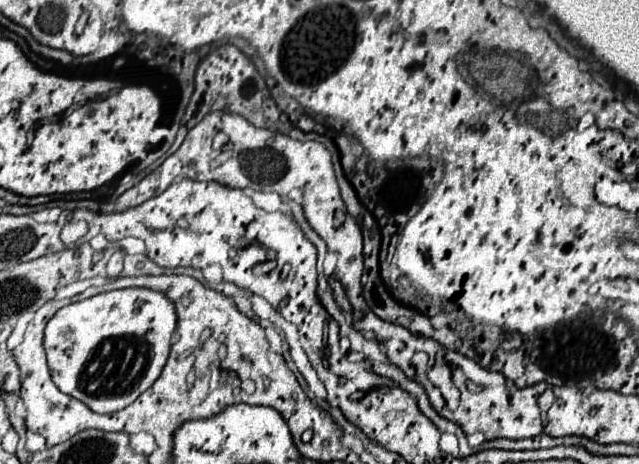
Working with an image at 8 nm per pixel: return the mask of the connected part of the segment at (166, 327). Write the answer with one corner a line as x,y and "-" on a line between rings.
134,287
108,291
84,301
70,303
58,309
44,329
44,351
52,379
62,393
80,399
96,413
120,411
128,403
136,401
138,395
160,377
170,353
176,323
178,317
174,303
164,293
152,289

